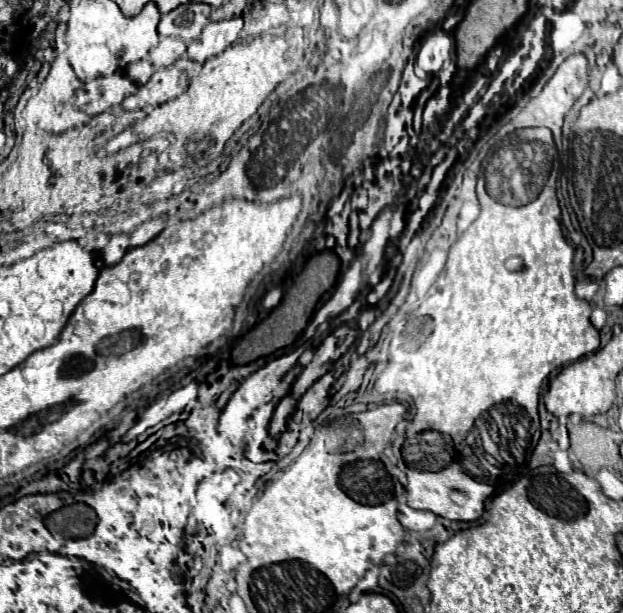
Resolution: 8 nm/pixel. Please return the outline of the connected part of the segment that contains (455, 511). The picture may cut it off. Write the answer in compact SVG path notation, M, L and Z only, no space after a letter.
M404 466L404 472L408 476L408 506L416 510L428 510L434 512L436 516L448 518L448 520L462 520L462 522L474 522L482 516L484 512L484 500L494 494L494 487L490 484L476 482L468 474L460 472L420 472L420 466Z

